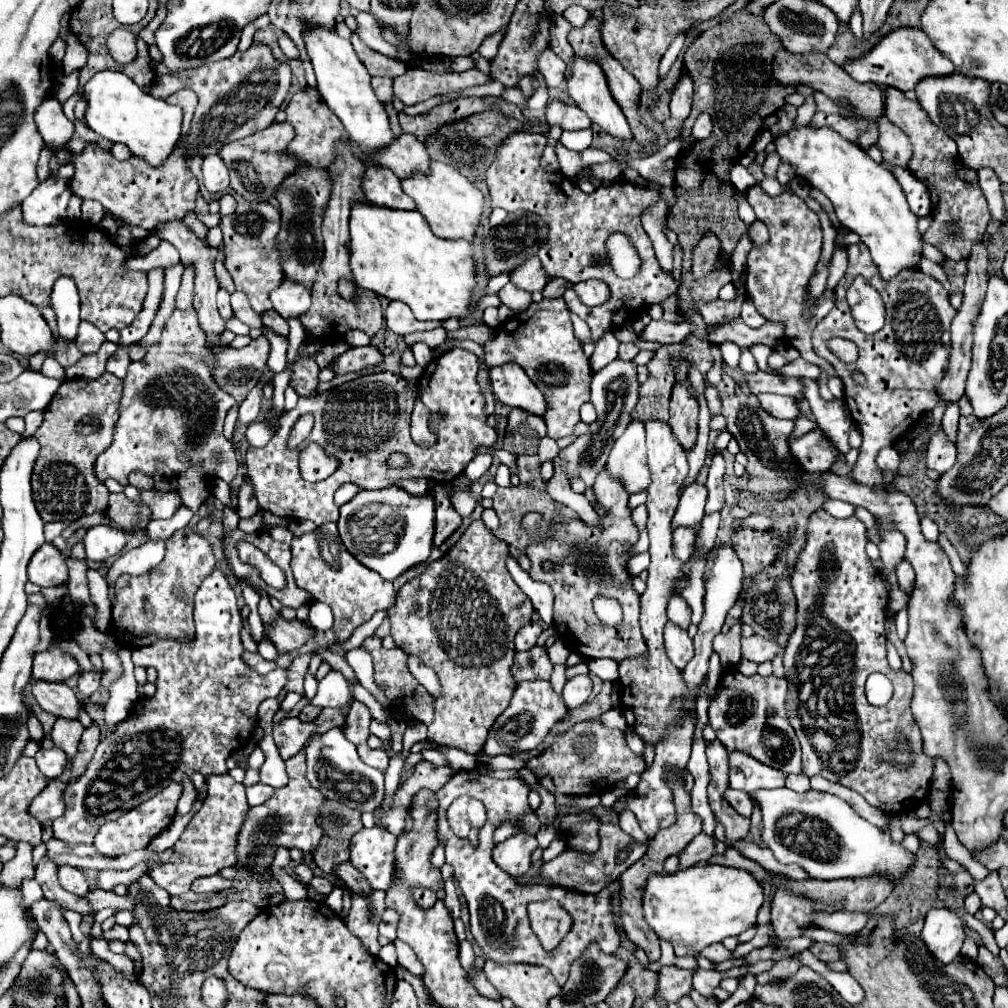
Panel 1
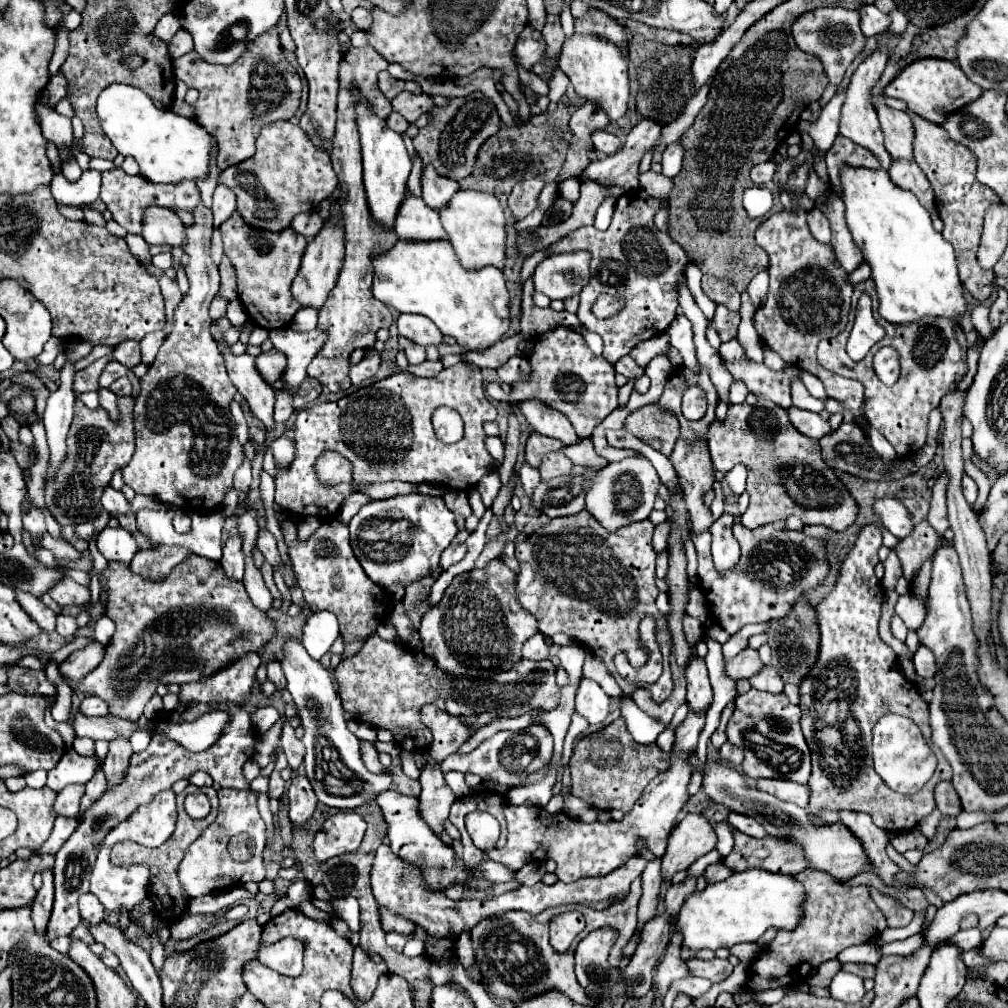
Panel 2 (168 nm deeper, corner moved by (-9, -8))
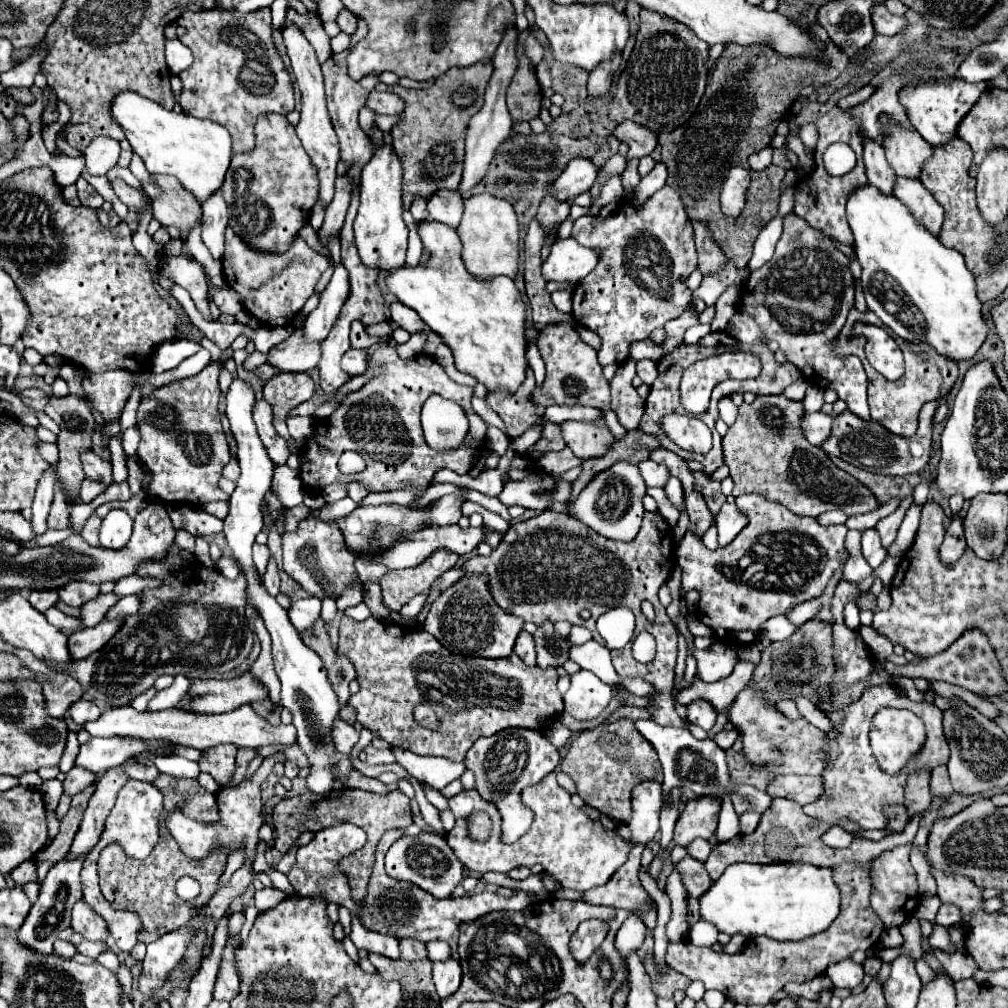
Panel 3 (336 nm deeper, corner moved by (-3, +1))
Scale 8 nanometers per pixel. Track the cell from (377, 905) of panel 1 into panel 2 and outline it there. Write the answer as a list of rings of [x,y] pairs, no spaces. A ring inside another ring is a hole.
[[[358,945],[354,951],[354,967],[352,967],[352,989],[360,1001],[368,1001],[376,987],[380,975],[388,971],[386,963],[374,963],[370,955]]]

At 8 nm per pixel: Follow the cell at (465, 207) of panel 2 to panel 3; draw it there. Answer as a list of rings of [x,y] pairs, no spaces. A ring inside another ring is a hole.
[[[478,194],[464,202],[464,214],[462,222],[456,228],[464,250],[464,264],[468,272],[476,278],[488,280],[496,276],[508,276],[516,278],[518,274],[518,244],[520,244],[520,230],[518,230],[518,218],[510,202],[494,198],[492,194]]]

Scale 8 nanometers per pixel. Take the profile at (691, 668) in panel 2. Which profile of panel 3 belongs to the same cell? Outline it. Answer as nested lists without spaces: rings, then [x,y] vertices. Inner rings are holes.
[[[696,700],[688,706],[688,720],[708,732],[716,722],[716,710],[714,706],[710,706],[710,702]]]

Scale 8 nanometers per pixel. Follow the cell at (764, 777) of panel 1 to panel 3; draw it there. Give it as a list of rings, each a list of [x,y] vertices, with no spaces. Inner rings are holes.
[[[778,776],[770,782],[768,794],[790,798],[800,806],[806,806],[822,798],[824,780],[820,776]]]

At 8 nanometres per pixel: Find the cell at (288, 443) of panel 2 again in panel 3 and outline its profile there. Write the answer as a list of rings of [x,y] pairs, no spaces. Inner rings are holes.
[[[276,466],[274,468],[274,480],[272,480],[272,490],[276,496],[288,506],[300,506],[304,492],[302,492],[302,480],[296,470],[290,470],[288,466]]]

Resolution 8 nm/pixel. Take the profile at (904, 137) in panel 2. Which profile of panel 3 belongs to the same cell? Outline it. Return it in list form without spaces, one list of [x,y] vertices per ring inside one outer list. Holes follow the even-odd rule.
[[[890,130],[884,138],[884,150],[888,164],[902,178],[920,178],[920,172],[928,158],[932,158],[932,146],[916,132]]]

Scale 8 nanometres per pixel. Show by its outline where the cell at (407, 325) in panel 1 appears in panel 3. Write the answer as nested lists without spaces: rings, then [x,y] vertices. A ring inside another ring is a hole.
[[[394,302],[394,304],[390,306],[390,312],[392,312],[392,320],[394,320],[400,328],[408,330],[410,334],[414,334],[414,332],[418,332],[418,330],[424,328],[424,322],[420,320],[420,316],[418,316],[414,310],[410,310],[408,306],[404,306],[402,302]]]

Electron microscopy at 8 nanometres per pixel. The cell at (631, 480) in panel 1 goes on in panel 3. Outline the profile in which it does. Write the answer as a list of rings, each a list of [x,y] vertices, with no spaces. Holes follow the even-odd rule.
[[[616,462],[616,466],[598,474],[590,482],[590,486],[586,486],[580,492],[580,498],[568,508],[568,512],[604,538],[618,542],[632,542],[632,538],[636,538],[642,524],[644,494],[646,494],[646,484],[638,466],[632,466],[628,462]]]

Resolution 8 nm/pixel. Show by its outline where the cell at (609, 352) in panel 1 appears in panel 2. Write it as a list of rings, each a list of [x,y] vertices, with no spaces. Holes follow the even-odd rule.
[[[624,355],[622,359],[618,359],[618,363],[614,363],[614,371],[616,371],[616,373],[626,375],[628,379],[644,375],[644,369],[642,369],[642,367],[638,367],[638,365],[636,365],[636,361],[634,361],[630,355]]]

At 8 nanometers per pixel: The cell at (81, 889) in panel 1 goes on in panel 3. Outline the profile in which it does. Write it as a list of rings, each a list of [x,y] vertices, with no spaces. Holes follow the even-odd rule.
[[[82,900],[76,902],[72,910],[72,930],[82,934],[84,940],[94,940],[94,942],[108,940],[108,928],[104,926],[104,920],[98,914],[92,914],[92,908]]]

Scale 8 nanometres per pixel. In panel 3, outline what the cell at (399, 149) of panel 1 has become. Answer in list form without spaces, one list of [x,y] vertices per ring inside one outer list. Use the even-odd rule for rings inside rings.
[[[446,192],[444,194],[434,194],[428,200],[428,214],[430,220],[442,222],[450,228],[458,228],[462,220],[462,210],[464,210],[464,198],[456,192]]]

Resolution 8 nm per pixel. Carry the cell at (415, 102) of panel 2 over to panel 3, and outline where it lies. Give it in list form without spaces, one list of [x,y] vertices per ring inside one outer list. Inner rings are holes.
[[[372,90],[368,94],[366,106],[376,114],[390,114],[390,116],[396,116],[404,110],[404,102],[400,102],[400,98],[396,94],[378,92],[378,90]]]

